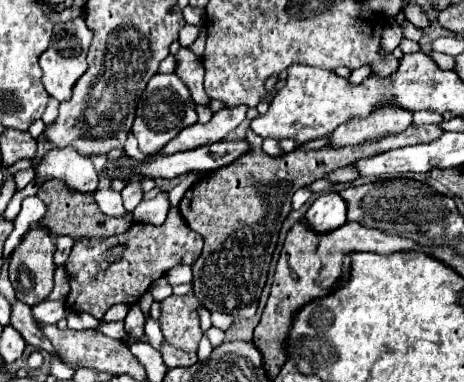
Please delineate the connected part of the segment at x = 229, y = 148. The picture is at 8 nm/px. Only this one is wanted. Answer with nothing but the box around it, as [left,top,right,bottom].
[104,140,248,182]

